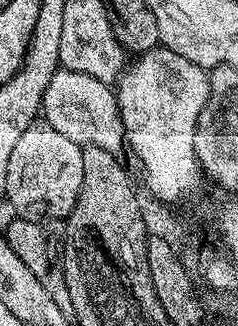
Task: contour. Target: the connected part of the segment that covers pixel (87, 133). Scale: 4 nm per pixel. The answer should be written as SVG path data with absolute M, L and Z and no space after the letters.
M59 67L52 74L52 82L48 82L48 88L44 90L40 116L52 126L52 130L60 130L64 138L72 138L72 142L77 144L100 146L100 150L115 154L121 153L121 148L124 148L122 119L115 89L88 74Z

